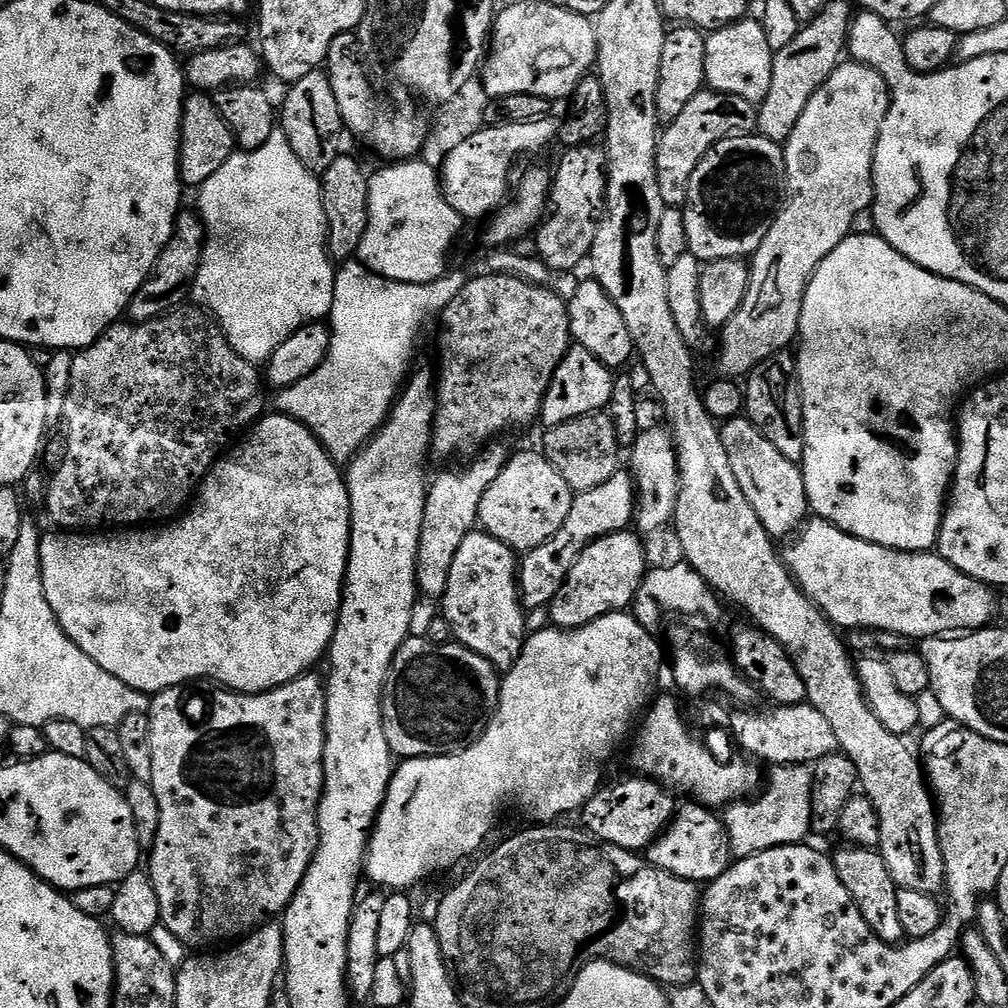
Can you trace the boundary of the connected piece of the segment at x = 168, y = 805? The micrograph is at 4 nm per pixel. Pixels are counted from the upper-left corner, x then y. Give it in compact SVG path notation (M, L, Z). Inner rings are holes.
M305 674L286 682L281 688L268 692L245 694L223 686L181 686L165 688L151 697L146 713L150 722L150 754L154 758L152 789L158 798L158 834L154 846L146 856L146 871L154 882L154 894L158 894L160 922L184 944L188 950L204 950L207 944L236 942L255 932L269 918L276 918L294 898L314 854L318 850L318 810L324 793L324 723L326 722L326 684L316 674Z

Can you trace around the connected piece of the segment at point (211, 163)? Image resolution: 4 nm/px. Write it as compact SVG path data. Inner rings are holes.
M192 90L184 97L182 110L182 126L180 127L180 182L185 189L198 190L211 178L218 174L232 153L237 151L236 139L226 126L226 118L222 118L222 110L218 110L215 99L207 91Z

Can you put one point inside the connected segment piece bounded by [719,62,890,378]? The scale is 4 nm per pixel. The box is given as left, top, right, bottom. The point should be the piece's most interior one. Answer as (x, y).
(829, 158)

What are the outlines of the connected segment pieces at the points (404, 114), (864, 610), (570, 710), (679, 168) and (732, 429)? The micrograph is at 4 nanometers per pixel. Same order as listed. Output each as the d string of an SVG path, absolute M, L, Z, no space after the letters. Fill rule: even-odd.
M352 32L339 35L331 43L325 65L339 113L342 114L345 129L351 135L353 133L360 138L386 162L415 159L421 153L430 124L427 124L416 109L406 106L394 109L378 98L372 86L373 81L361 62L357 37Z
M819 518L809 519L795 533L792 542L788 549L783 549L784 563L806 598L818 605L837 629L871 630L876 634L893 632L895 636L909 636L913 642L919 642L933 636L975 632L978 628L989 627L995 621L992 619L996 616L997 593L989 585L950 566L950 562L943 560L935 551L900 552L897 548L878 546L874 542L854 538Z
M631 611L611 612L594 622L590 622L581 628L557 628L547 626L541 632L536 632L527 637L520 657L511 668L507 669L500 686L500 701L496 707L496 713L488 723L487 730L464 752L456 752L452 756L419 756L413 760L405 759L404 764L392 773L392 781L388 787L388 793L384 804L380 808L380 814L376 818L376 827L368 842L366 853L366 876L373 880L373 885L384 890L412 890L415 884L436 876L439 872L448 872L451 868L459 866L463 860L471 861L481 851L480 847L488 840L488 835L496 828L496 819L504 808L504 803L513 804L524 812L529 812L536 822L556 822L559 816L567 812L575 813L584 807L590 797L601 787L600 775L604 772L604 763L620 748L624 739L629 739L634 725L641 719L642 713L649 707L652 692L652 671L656 668L656 640L649 629L642 625L632 615Z
M705 90L695 95L686 107L660 133L656 165L658 166L658 190L669 208L683 209L690 194L690 178L698 170L698 162L717 142L735 134L748 134L757 129L757 105L746 102L738 95L726 95L721 92Z
M747 418L723 421L720 437L722 446L726 446L726 458L730 458L730 470L734 470L734 478L738 478L746 502L754 506L754 514L758 514L762 526L773 538L791 537L810 512L801 465L783 457Z

